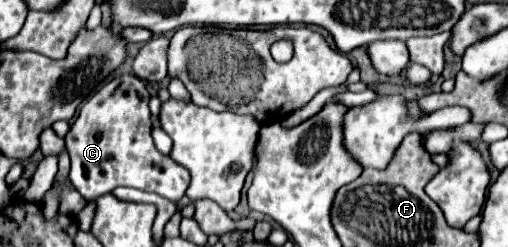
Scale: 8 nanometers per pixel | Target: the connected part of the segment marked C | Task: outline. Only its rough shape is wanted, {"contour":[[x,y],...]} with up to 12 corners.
{"contour":[[146,84],[96,90],[64,140],[86,200],[118,186],[182,200],[156,150]]}

